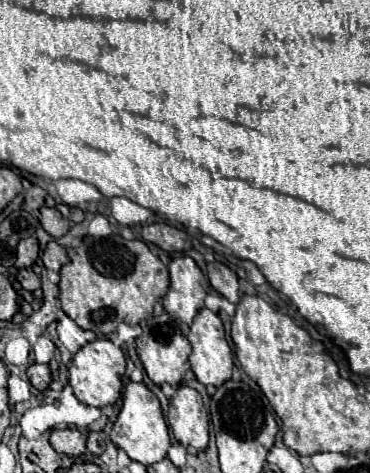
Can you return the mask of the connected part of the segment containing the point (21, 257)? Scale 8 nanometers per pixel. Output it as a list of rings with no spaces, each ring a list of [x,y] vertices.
[[[27,237],[17,245],[17,267],[31,267],[39,257],[39,241],[37,237]]]

